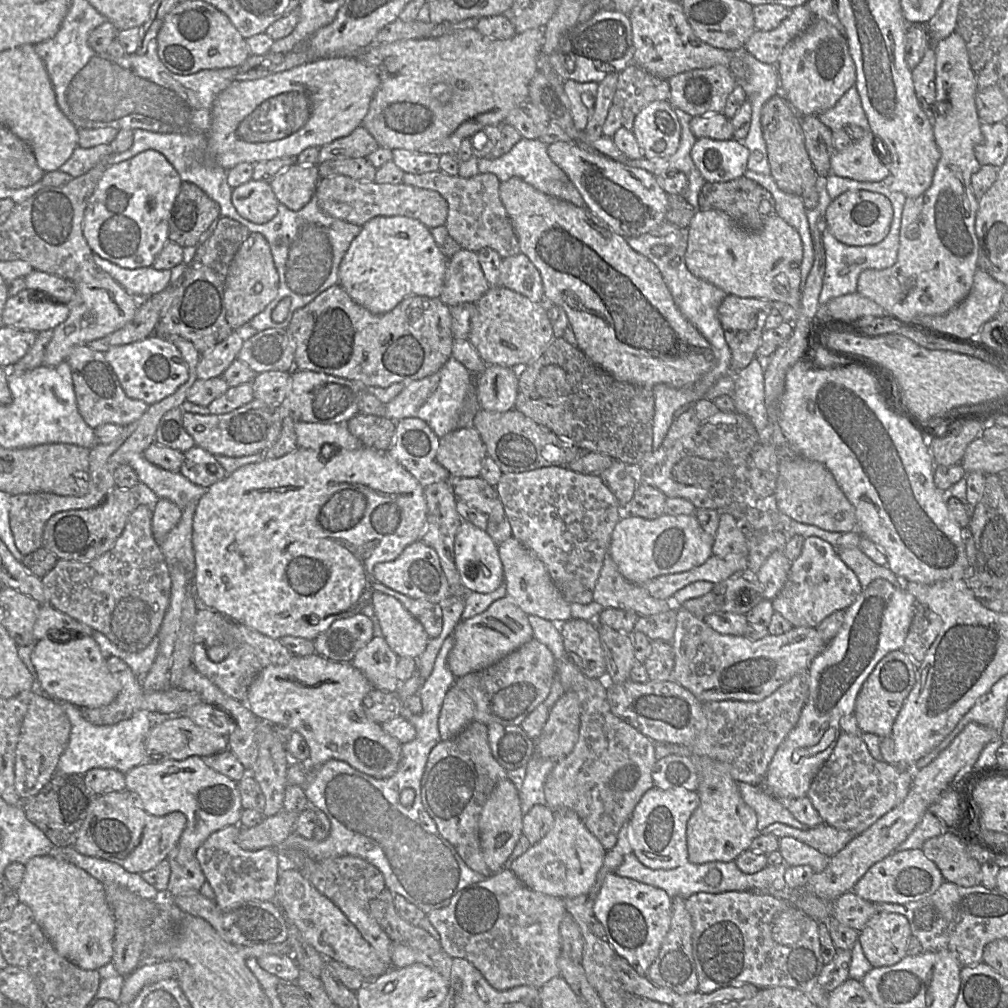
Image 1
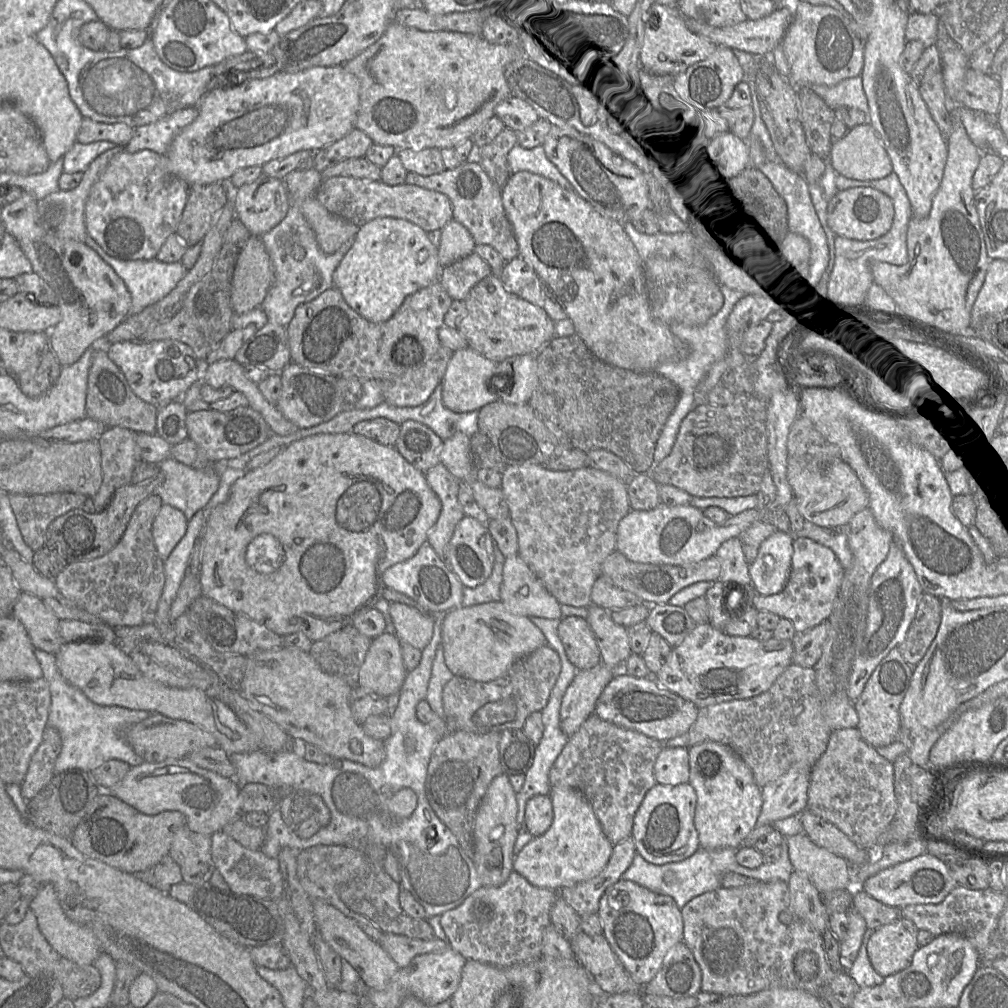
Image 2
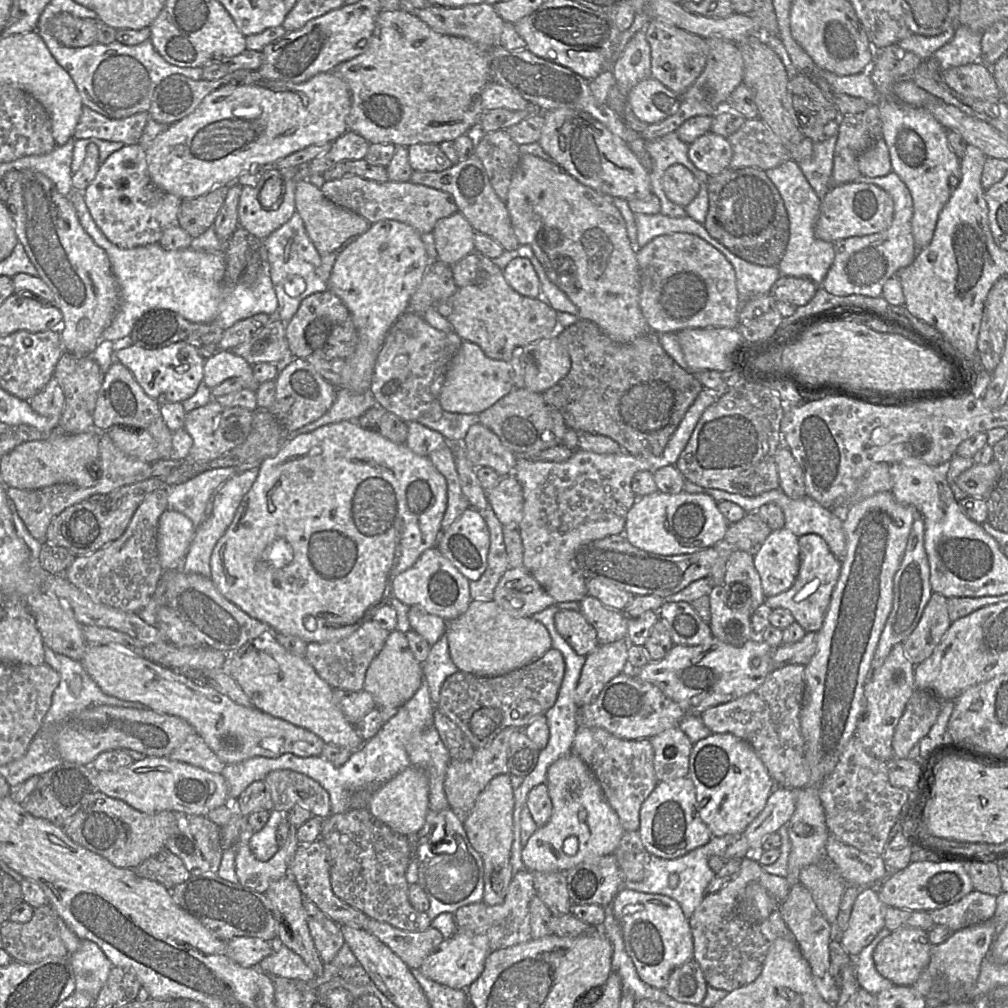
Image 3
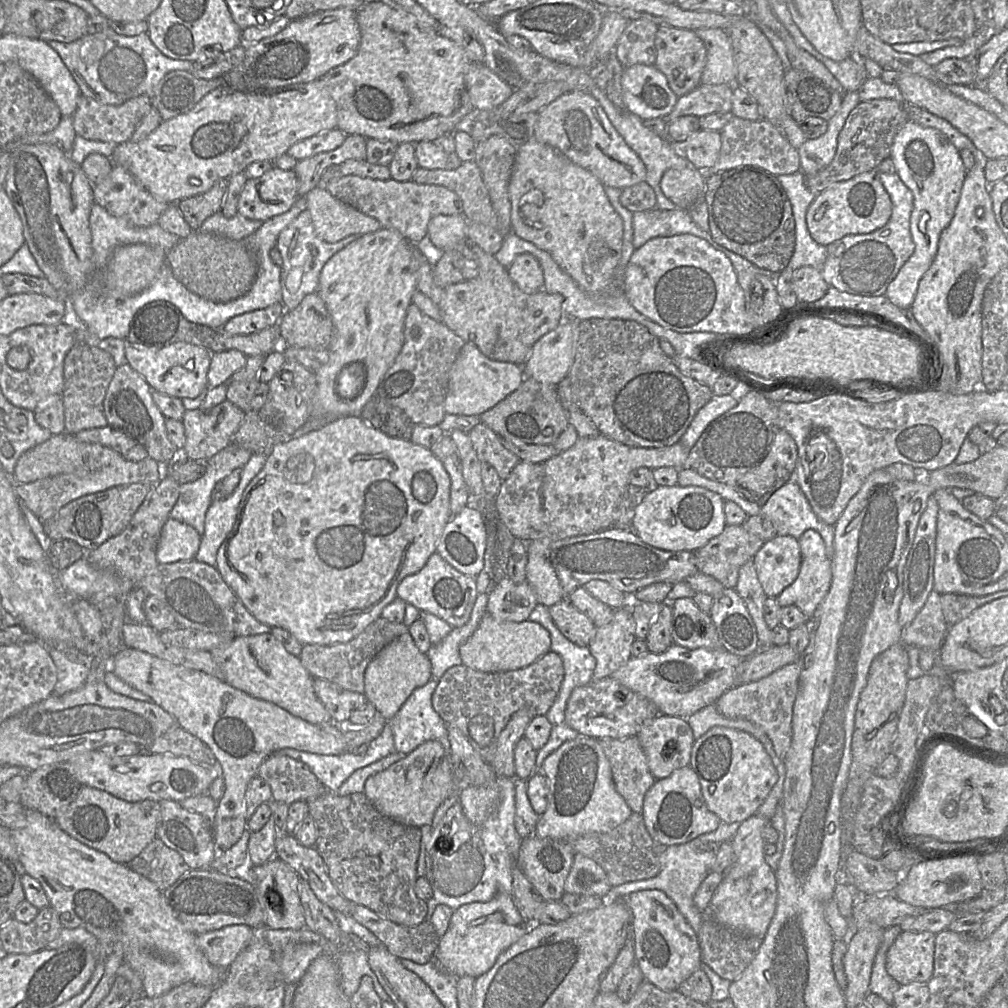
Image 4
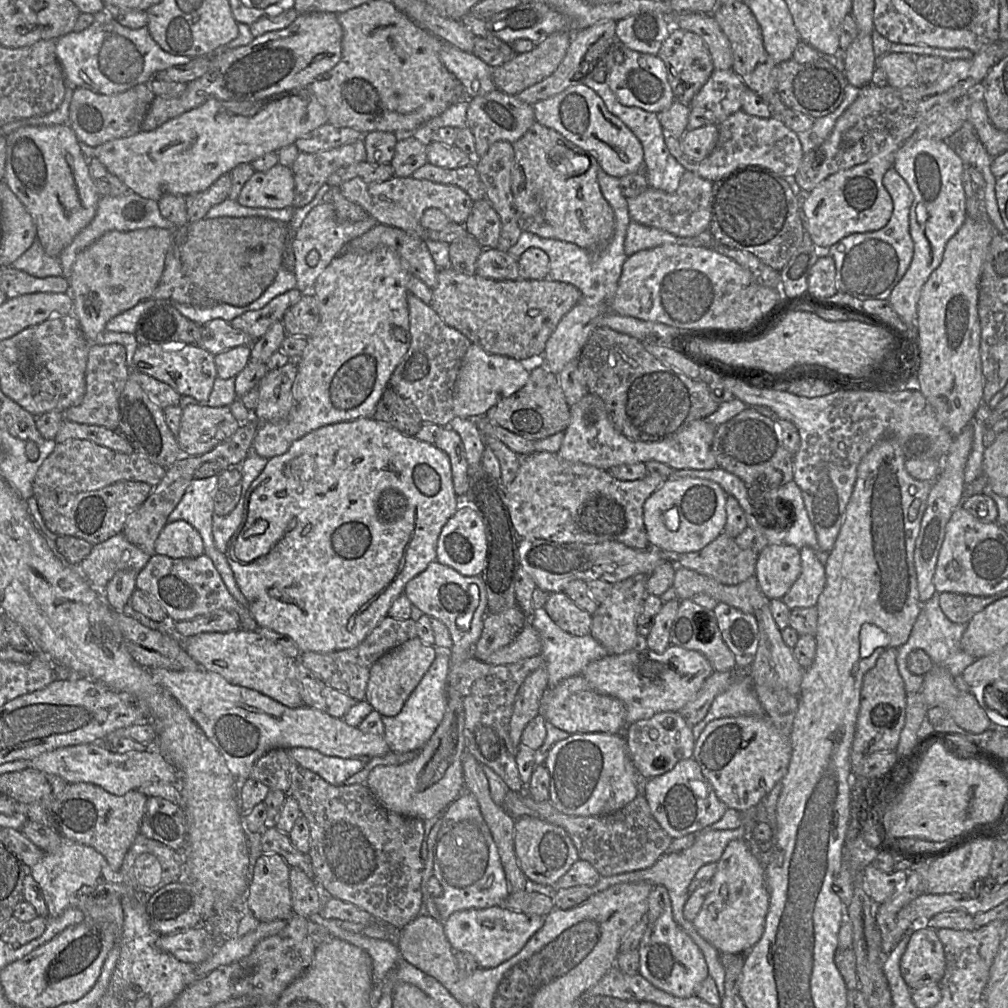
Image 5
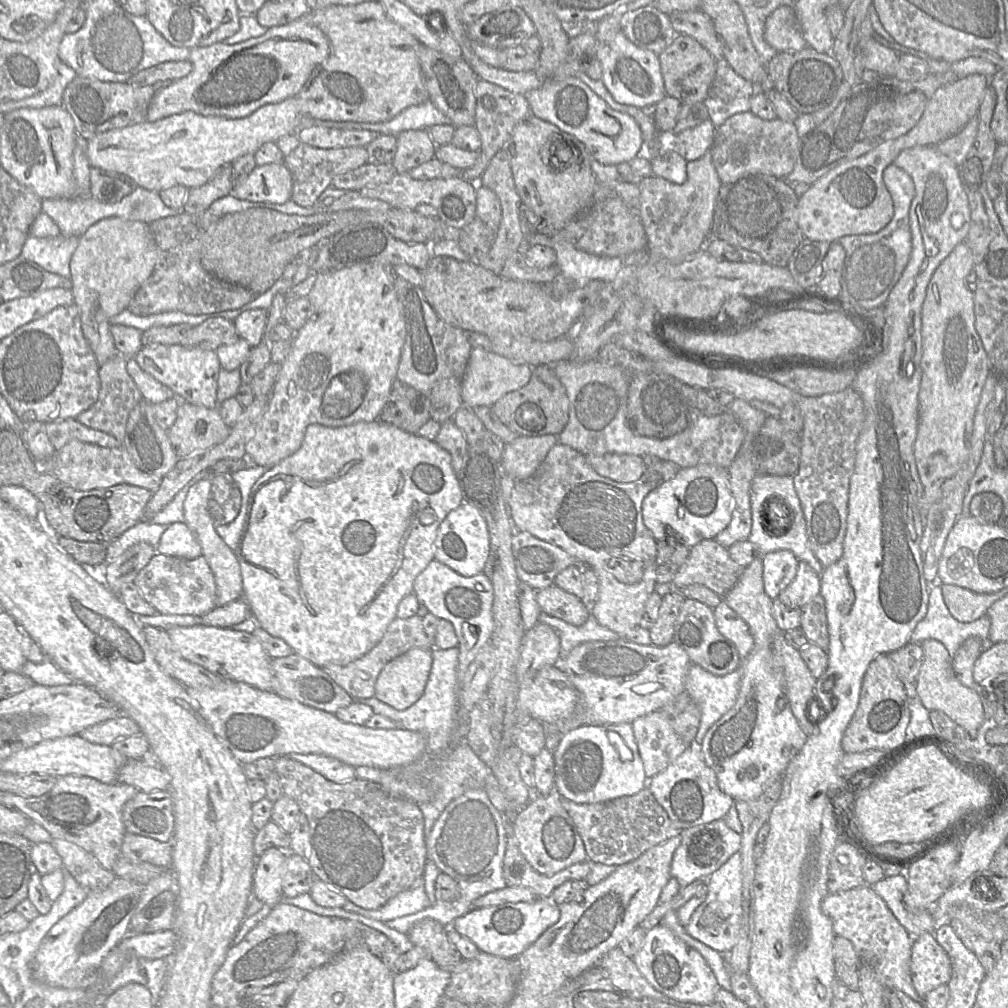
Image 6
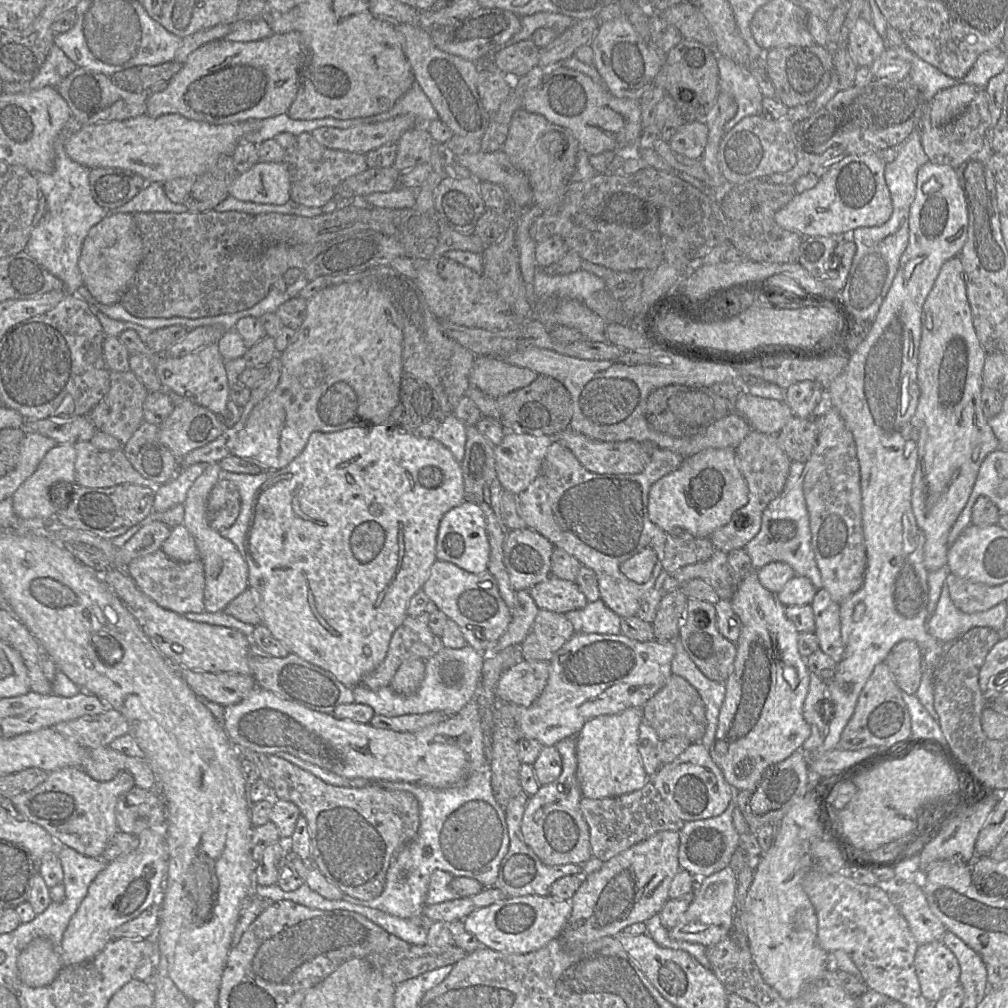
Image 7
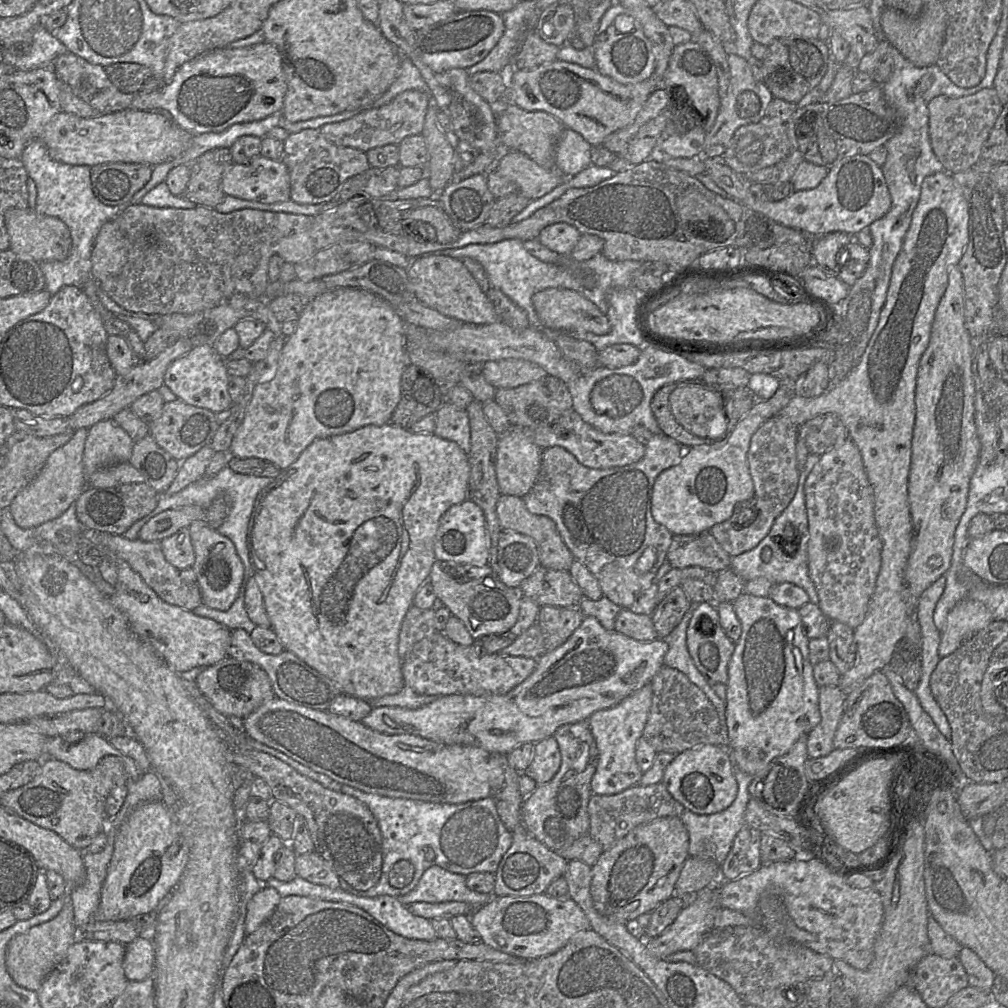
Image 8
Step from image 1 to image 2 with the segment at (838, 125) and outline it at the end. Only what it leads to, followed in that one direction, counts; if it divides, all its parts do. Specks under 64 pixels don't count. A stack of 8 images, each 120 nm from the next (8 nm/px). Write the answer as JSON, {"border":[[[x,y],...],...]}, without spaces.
{"border":[[[860,75],[844,79],[833,86],[811,85],[806,87],[820,96],[831,109],[856,108],[866,115],[866,121],[868,121],[869,107]]]}

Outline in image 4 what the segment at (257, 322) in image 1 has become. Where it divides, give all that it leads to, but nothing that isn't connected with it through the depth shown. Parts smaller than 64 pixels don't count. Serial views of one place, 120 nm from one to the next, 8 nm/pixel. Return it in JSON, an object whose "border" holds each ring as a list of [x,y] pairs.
{"border":[[[309,210],[301,212],[295,220],[286,226],[279,233],[275,246],[282,258],[280,275],[281,302],[285,310],[295,309],[306,295],[317,292],[319,276],[326,262],[335,253],[357,240],[360,236],[362,235],[349,235],[336,243],[327,243],[321,240],[315,233]]]}

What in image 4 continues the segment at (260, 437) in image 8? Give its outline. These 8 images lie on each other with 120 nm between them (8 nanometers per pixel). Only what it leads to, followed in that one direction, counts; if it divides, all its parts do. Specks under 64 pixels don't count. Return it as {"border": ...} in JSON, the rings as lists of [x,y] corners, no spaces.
{"border":[[[380,228],[379,230],[364,234],[345,248],[335,253],[324,265],[320,276],[317,293],[324,301],[333,323],[333,338],[328,346],[328,361],[314,372],[316,377],[315,395],[312,399],[311,417],[323,416],[326,419],[338,419],[340,417],[360,416],[366,403],[377,394],[377,388],[387,370],[393,365],[404,343],[404,321],[408,306],[412,303],[412,296],[417,290],[418,269],[423,260],[421,252],[416,247],[417,243],[411,243],[401,233],[394,229]]]}

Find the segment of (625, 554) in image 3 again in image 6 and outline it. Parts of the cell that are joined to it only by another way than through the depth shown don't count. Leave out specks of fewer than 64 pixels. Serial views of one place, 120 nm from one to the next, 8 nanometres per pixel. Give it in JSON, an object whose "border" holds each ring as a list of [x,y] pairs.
{"border":[[[515,530],[512,538],[512,552],[519,581],[528,584],[536,591],[554,584],[556,576],[565,568],[574,564],[580,565],[575,557],[563,549],[525,531]]]}

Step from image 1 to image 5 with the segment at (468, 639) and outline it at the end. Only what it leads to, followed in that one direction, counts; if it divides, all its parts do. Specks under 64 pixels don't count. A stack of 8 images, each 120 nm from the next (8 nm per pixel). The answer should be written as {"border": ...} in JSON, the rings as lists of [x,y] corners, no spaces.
{"border":[[[530,621],[507,646],[491,654],[485,661],[490,665],[505,665],[541,654],[541,639]]]}

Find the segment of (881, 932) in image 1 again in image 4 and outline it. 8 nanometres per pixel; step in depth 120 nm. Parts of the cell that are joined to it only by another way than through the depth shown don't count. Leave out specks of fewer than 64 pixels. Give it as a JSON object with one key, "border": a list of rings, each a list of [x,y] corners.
{"border":[[[901,932],[886,955],[886,971],[900,985],[927,983],[934,970],[936,935]]]}

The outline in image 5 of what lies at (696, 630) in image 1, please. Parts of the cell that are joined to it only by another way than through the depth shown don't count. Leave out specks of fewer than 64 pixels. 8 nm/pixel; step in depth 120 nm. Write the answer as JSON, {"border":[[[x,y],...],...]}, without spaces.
{"border":[[[670,645],[663,653],[648,648],[629,650],[590,662],[581,675],[590,687],[605,695],[621,700],[626,707],[626,722],[633,724],[661,712],[678,712],[689,703],[714,672],[708,660],[699,652]]]}

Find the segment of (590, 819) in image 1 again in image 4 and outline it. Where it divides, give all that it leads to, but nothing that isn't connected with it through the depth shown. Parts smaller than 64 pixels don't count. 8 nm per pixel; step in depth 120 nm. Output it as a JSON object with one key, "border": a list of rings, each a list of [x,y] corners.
{"border":[[[634,736],[599,741],[610,762],[617,791],[634,813],[642,813],[645,795],[656,779],[650,772],[638,738]]]}

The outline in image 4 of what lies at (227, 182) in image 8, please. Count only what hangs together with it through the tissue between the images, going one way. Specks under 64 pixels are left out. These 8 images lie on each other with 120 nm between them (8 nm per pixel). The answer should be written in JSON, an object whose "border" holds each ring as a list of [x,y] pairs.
{"border":[[[273,165],[262,176],[246,181],[238,200],[238,213],[265,222],[291,208],[299,197],[297,189],[296,172]]]}

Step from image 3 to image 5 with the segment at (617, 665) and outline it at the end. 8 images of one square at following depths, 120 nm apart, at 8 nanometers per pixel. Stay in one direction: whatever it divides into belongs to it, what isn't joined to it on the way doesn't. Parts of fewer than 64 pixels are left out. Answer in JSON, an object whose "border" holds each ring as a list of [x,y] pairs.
{"border":[[[636,575],[612,585],[610,595],[600,604],[592,615],[590,635],[599,642],[608,654],[619,655],[632,649],[637,637],[638,618],[647,596],[648,575]]]}

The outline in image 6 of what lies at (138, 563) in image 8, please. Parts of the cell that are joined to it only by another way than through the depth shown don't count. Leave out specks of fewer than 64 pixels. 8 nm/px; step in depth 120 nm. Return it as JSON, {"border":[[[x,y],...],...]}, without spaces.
{"border":[[[156,552],[133,582],[157,613],[202,616],[216,607],[215,577],[203,555],[186,559]]]}

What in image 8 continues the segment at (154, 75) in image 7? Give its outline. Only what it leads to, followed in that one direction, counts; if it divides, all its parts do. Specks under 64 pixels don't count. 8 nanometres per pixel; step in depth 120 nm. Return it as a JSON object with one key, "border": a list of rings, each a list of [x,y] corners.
{"border":[[[115,63],[103,68],[111,83],[125,94],[138,95],[143,83],[154,77],[151,69],[137,63]]]}

